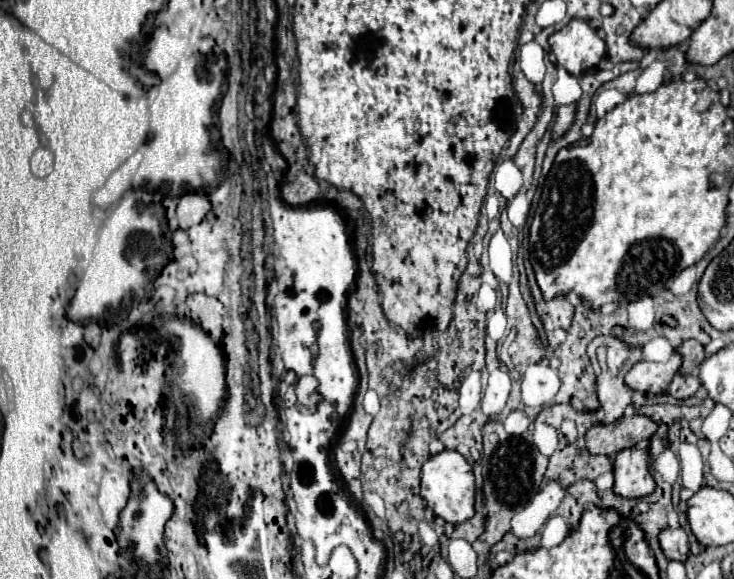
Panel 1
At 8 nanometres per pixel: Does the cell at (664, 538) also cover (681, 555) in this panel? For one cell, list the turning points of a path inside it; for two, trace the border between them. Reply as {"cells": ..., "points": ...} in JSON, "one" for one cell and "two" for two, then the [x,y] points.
{"cells":"one","points":[[678,556]]}

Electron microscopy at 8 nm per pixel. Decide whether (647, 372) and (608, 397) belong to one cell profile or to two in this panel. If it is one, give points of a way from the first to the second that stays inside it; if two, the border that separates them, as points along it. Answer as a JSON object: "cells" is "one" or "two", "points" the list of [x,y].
{"cells":"two","points":[[634,392],[630,387],[627,387],[625,375],[631,370],[631,367],[633,367],[633,365],[635,365],[637,361],[642,360]]}

